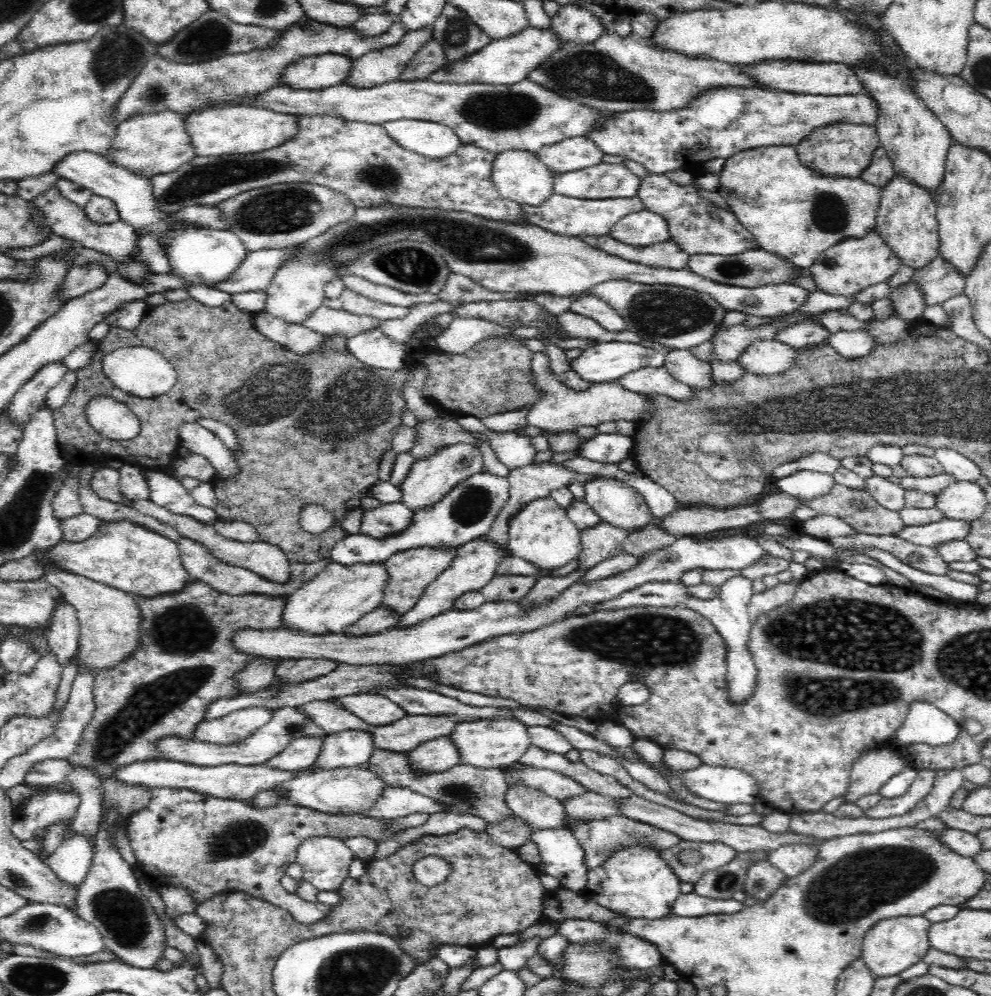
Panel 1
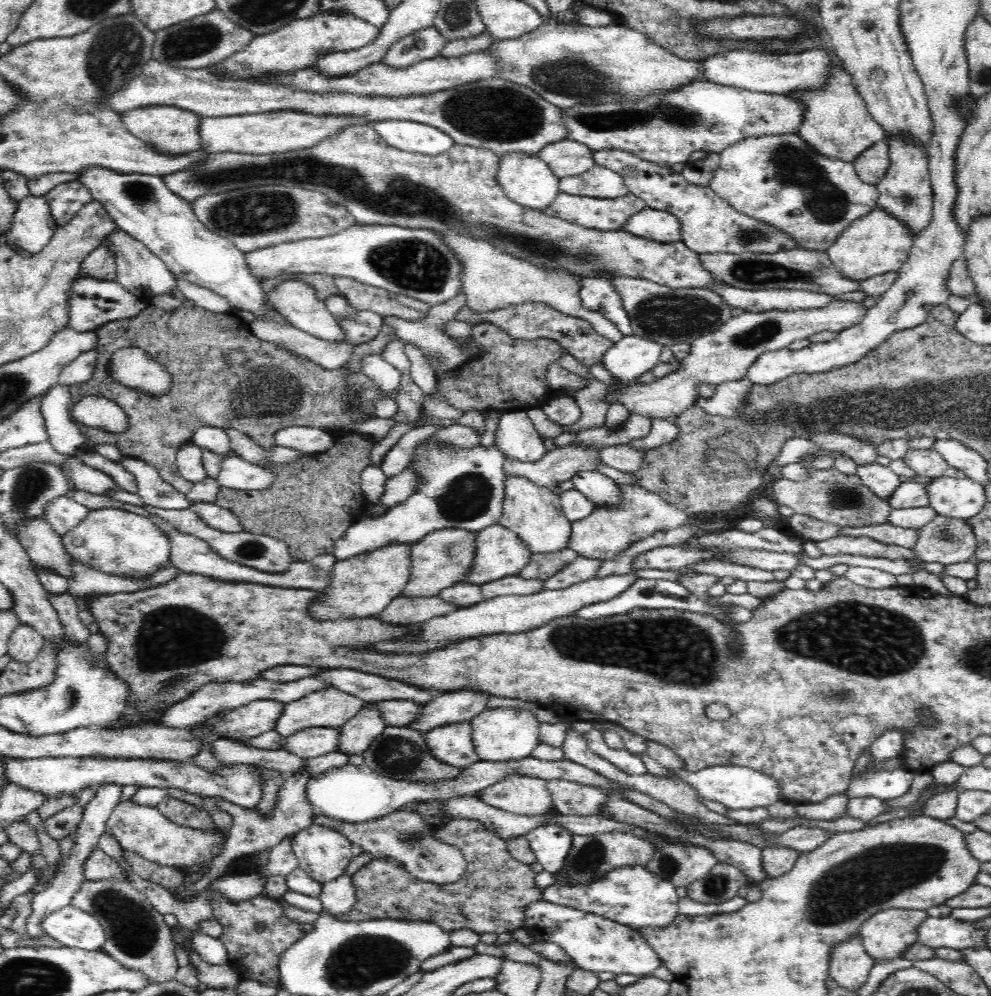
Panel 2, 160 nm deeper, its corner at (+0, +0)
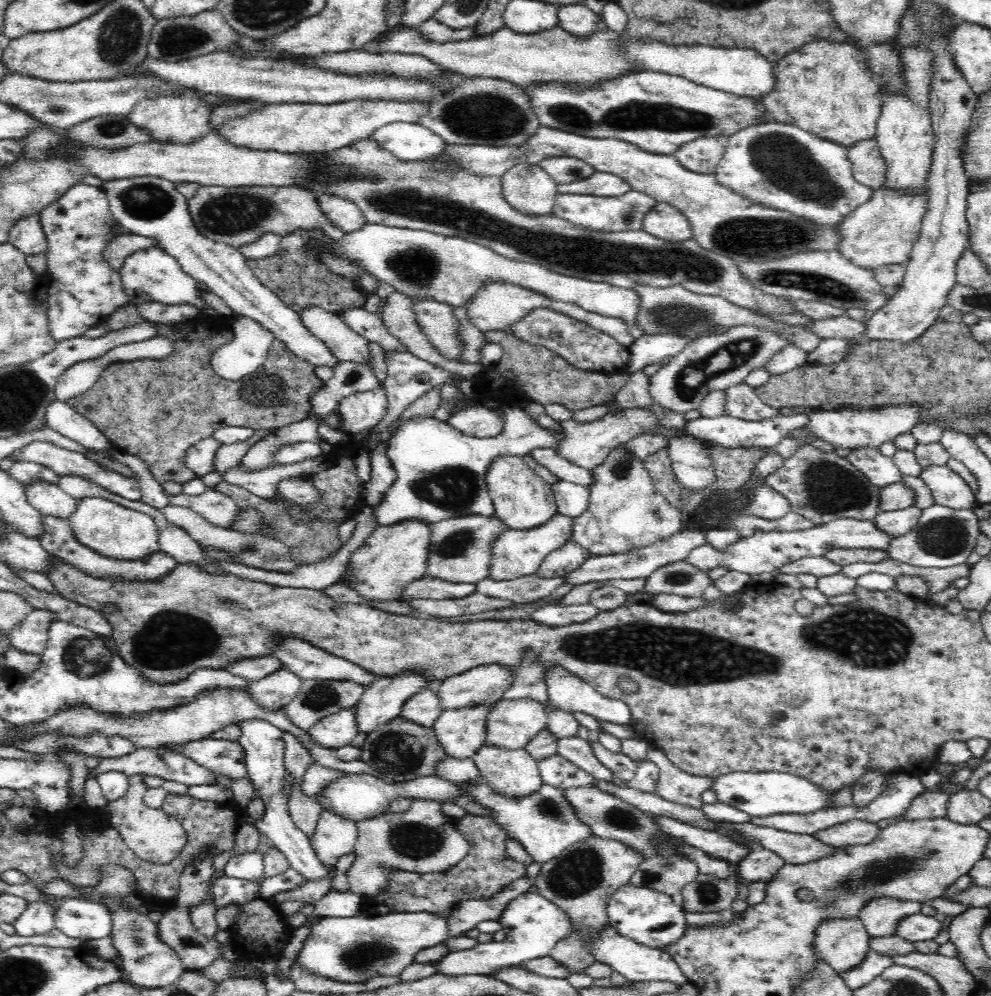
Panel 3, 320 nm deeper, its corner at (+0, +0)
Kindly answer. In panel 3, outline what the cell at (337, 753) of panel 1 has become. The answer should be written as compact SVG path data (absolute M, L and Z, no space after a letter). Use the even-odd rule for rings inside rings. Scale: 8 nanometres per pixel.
M404 671L399 675L375 675L373 683L363 692L356 705L356 722L359 733L370 734L382 724L390 723L390 720L402 714L402 708L410 696L428 689L428 681L418 671Z

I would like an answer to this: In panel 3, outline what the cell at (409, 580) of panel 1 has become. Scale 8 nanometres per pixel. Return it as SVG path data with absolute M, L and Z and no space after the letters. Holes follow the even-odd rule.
M466 515L446 519L433 525L430 536L430 554L424 575L448 582L474 583L488 578L490 556L494 540L511 530L494 516Z

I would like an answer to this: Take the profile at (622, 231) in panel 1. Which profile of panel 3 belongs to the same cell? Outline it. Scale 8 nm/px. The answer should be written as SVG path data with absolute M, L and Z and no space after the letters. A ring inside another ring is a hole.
M657 203L642 220L642 229L648 234L672 242L692 239L694 231L688 217L674 205Z

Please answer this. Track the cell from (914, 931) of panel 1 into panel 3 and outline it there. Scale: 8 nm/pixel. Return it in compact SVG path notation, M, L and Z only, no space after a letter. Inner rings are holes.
M883 896L866 903L859 917L870 937L890 936L895 934L901 918L920 913L922 905L918 901Z

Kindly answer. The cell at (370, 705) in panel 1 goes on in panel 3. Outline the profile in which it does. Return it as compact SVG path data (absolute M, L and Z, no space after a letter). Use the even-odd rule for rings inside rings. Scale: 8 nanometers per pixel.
M432 688L410 696L402 708L402 717L426 728L434 727L435 720L442 714L440 695Z

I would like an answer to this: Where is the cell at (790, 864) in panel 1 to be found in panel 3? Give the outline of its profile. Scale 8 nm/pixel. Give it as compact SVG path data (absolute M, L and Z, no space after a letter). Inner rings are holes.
M758 848L746 855L746 860L735 866L735 873L743 883L770 881L785 866L780 855L771 850Z

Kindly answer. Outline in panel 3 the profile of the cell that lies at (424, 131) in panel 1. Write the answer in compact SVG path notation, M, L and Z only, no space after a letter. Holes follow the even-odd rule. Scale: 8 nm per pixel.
M392 122L378 128L373 138L382 148L400 160L427 160L441 153L445 140L424 125L411 122Z

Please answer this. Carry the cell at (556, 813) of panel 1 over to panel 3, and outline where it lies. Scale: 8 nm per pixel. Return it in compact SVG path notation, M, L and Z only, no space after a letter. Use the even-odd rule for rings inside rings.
M485 743L484 746L478 748L473 760L482 776L486 778L486 781L491 784L491 788L497 794L503 794L503 796L510 796L518 800L518 798L526 798L534 792L540 792L542 786L544 786L542 777L540 777L538 762L532 758L525 748L507 750L506 748L489 746Z

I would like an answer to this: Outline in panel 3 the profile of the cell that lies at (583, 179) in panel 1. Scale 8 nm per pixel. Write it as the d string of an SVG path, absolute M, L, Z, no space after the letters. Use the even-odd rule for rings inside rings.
M595 171L584 180L558 184L560 194L587 194L594 196L613 197L630 192L632 187L623 178L610 172Z

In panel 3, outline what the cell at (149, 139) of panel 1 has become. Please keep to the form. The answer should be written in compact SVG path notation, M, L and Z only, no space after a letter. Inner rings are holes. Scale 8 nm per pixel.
M194 91L140 99L127 115L130 122L148 131L160 143L186 144L212 132L209 125L210 105Z

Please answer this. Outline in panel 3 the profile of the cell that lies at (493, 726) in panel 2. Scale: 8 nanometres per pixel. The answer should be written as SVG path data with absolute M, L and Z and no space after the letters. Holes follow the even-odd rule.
M532 698L500 699L488 716L485 743L518 750L526 748L547 726L545 704Z

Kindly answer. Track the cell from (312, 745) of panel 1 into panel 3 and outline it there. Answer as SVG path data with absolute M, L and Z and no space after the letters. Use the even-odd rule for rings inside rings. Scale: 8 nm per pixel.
M356 705L325 716L308 732L315 744L329 749L336 750L352 744L352 740L359 734Z

